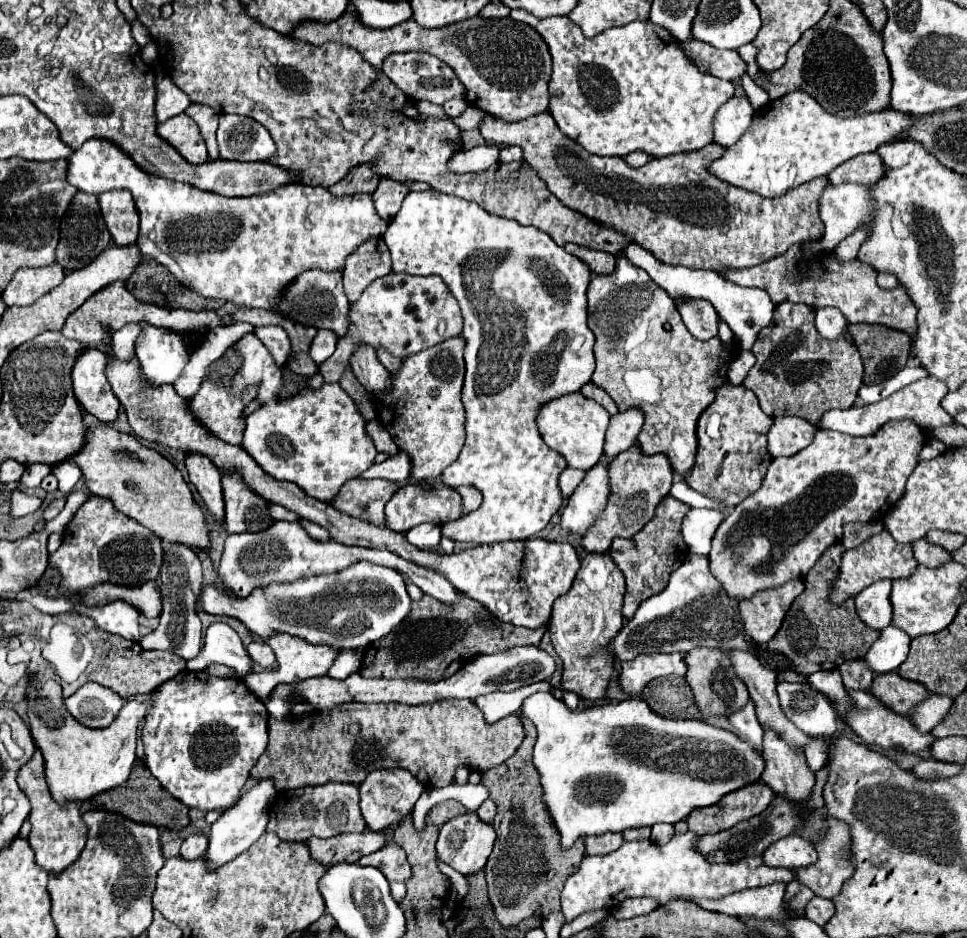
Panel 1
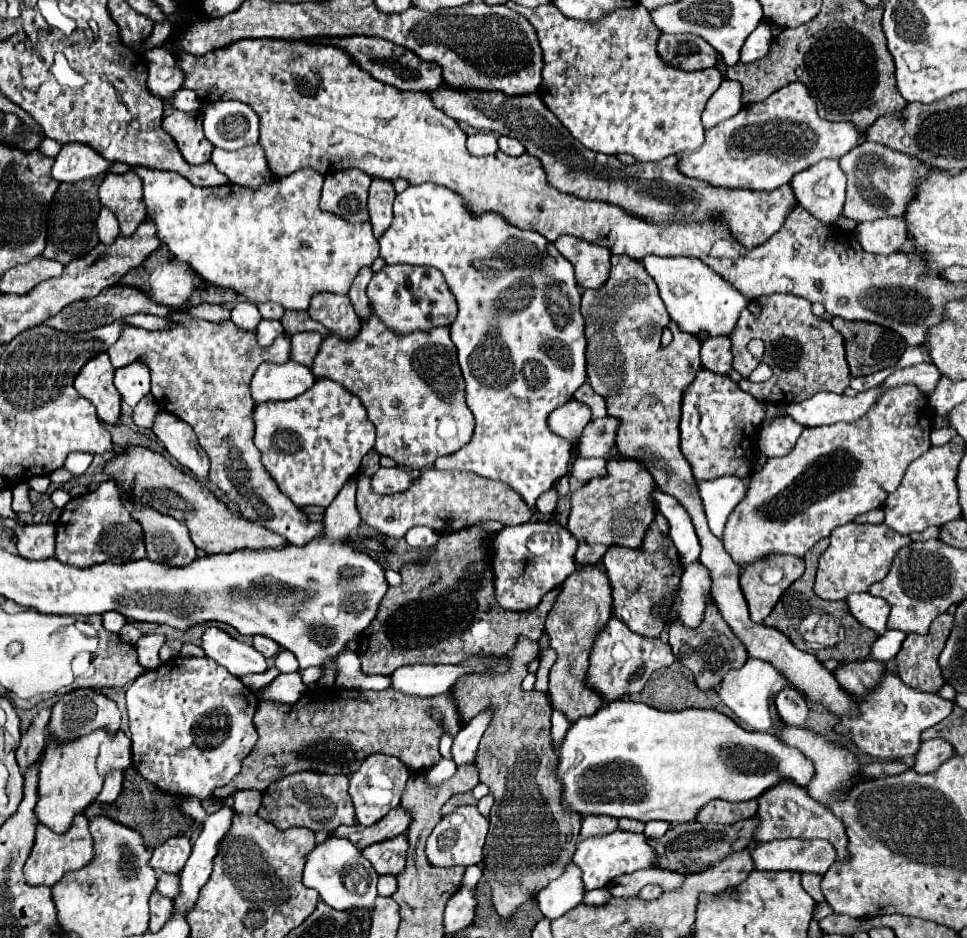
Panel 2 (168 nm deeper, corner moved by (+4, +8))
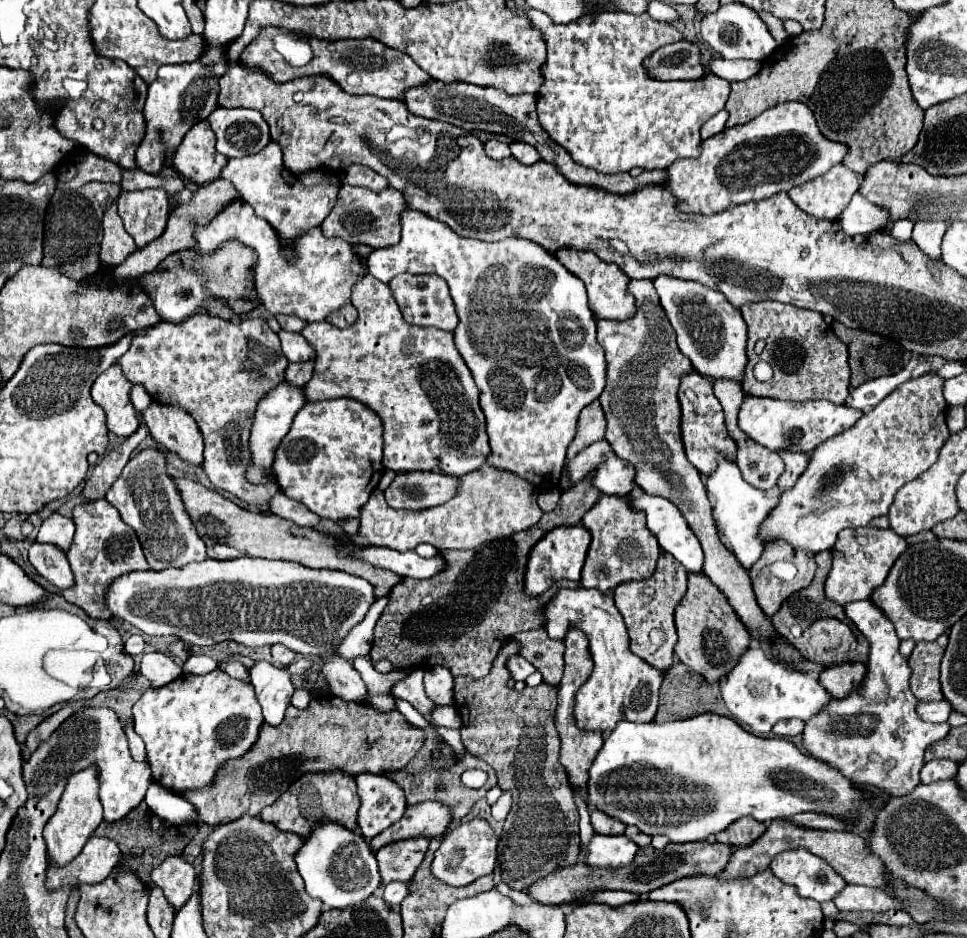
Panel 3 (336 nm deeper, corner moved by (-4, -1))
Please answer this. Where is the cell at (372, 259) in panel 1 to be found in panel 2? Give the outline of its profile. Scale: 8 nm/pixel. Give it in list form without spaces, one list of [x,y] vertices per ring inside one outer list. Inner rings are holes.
[[[364,267],[356,275],[356,279],[354,279],[352,287],[350,287],[350,293],[348,293],[352,305],[354,305],[354,309],[356,309],[356,313],[358,313],[358,317],[362,321],[366,321],[368,319],[368,313],[370,313],[370,303],[368,303],[368,297],[366,297],[366,287],[368,287],[372,275],[374,275],[372,269],[370,267]]]

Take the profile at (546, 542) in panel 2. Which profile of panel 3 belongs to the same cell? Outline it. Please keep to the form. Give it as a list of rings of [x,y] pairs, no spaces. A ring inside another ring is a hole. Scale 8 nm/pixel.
[[[580,524],[570,526],[570,528],[554,528],[550,532],[546,532],[546,536],[540,542],[536,542],[536,546],[530,550],[526,572],[524,572],[524,594],[540,596],[552,584],[556,584],[564,578],[578,582],[588,546],[590,546],[590,532]]]

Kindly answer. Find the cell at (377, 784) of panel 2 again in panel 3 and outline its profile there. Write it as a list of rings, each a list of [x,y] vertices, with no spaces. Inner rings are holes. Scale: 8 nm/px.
[[[360,774],[356,778],[362,800],[358,826],[366,840],[398,822],[406,810],[406,798],[400,784],[386,774]]]

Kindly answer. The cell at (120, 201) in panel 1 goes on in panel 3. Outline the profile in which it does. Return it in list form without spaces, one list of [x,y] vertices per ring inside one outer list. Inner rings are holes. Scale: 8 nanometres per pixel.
[[[146,188],[138,192],[122,190],[116,206],[124,220],[126,232],[134,238],[138,248],[146,246],[162,234],[170,214],[170,202],[166,198],[166,190],[162,188]]]

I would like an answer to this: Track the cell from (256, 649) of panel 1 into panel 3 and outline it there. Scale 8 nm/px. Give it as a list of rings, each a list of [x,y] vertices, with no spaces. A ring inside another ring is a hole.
[[[276,644],[276,646],[272,646],[272,658],[274,658],[276,664],[284,664],[284,666],[288,666],[288,664],[292,664],[292,662],[296,660],[296,654],[294,654],[292,650],[288,650],[286,646]]]

